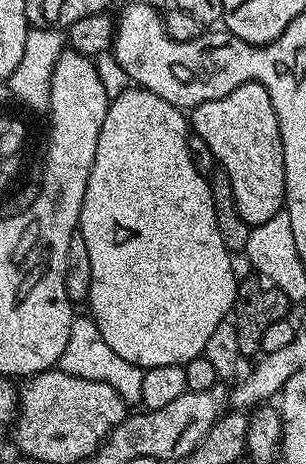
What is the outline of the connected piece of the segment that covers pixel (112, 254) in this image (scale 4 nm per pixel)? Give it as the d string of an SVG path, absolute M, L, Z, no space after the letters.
M129 88L124 90L116 98L111 99L108 103L108 111L106 112L106 120L102 120L102 128L98 132L98 148L94 152L94 164L90 168L90 176L88 177L88 183L86 184L86 190L84 192L84 199L82 200L82 206L80 208L80 225L78 227L78 236L86 244L86 252L90 254L90 292L88 293L88 301L86 303L87 309L90 308L90 317L96 322L98 332L101 333L102 340L106 342L124 360L128 360L130 364L134 364L141 368L147 368L149 366L157 366L158 364L178 364L183 366L185 362L194 360L195 358L203 355L206 348L206 340L210 340L210 335L214 332L214 328L218 328L220 322L225 321L232 313L232 305L236 299L236 283L238 281L238 273L232 267L232 258L228 255L228 246L224 243L224 234L220 231L221 223L216 217L216 209L214 208L214 200L212 199L212 187L209 179L205 177L201 171L196 169L195 160L191 151L188 148L188 141L190 139L190 122L187 117L182 115L181 107L171 106L166 100L162 100L158 96L154 96L154 92L143 88Z

